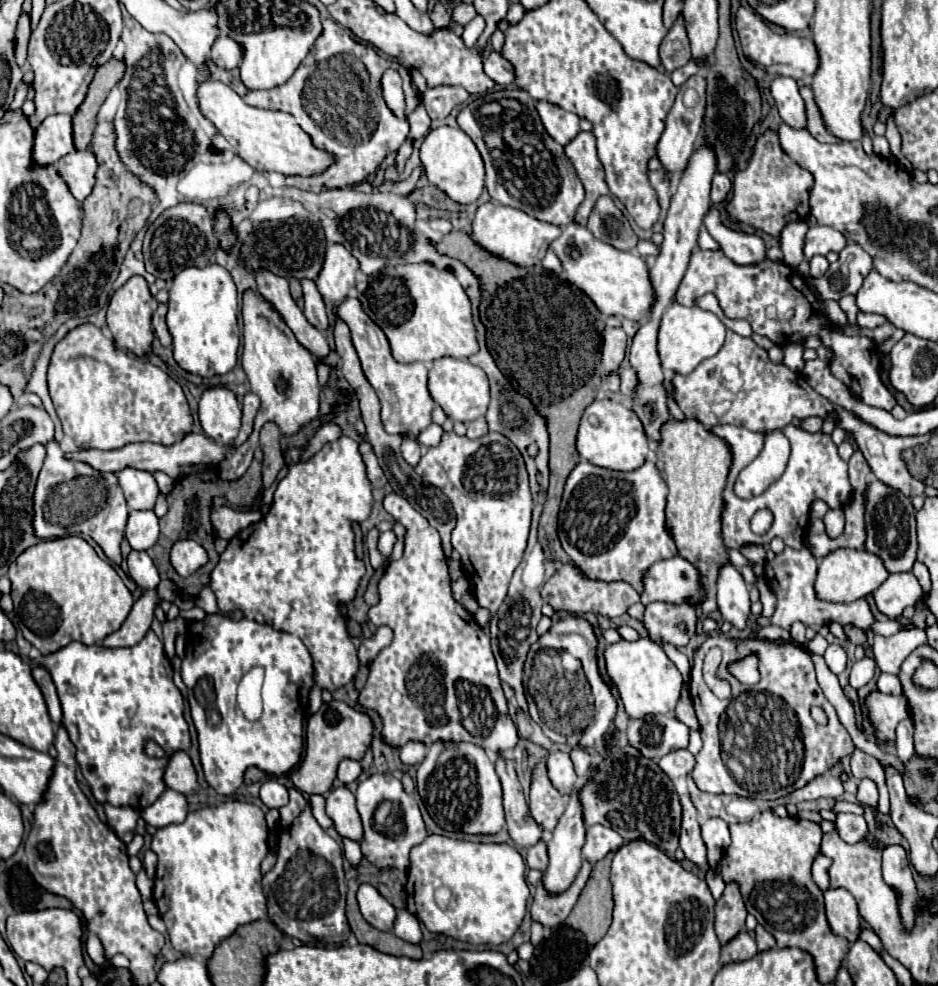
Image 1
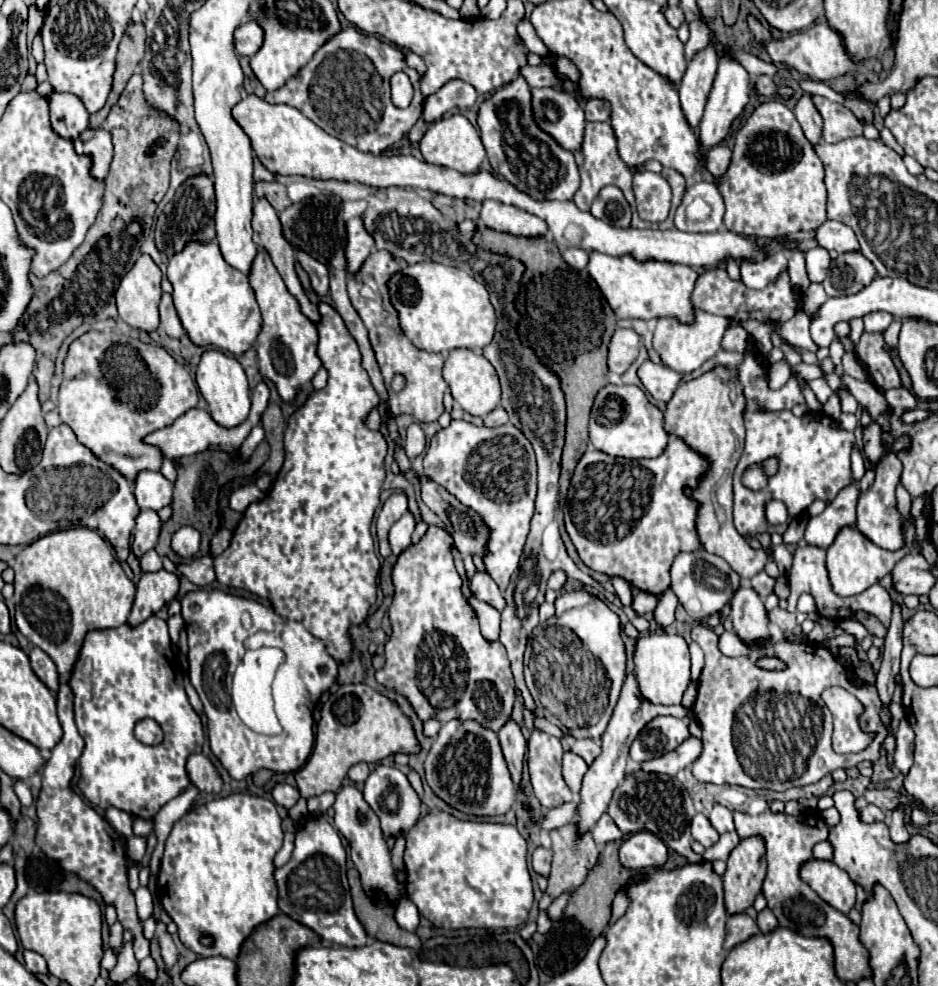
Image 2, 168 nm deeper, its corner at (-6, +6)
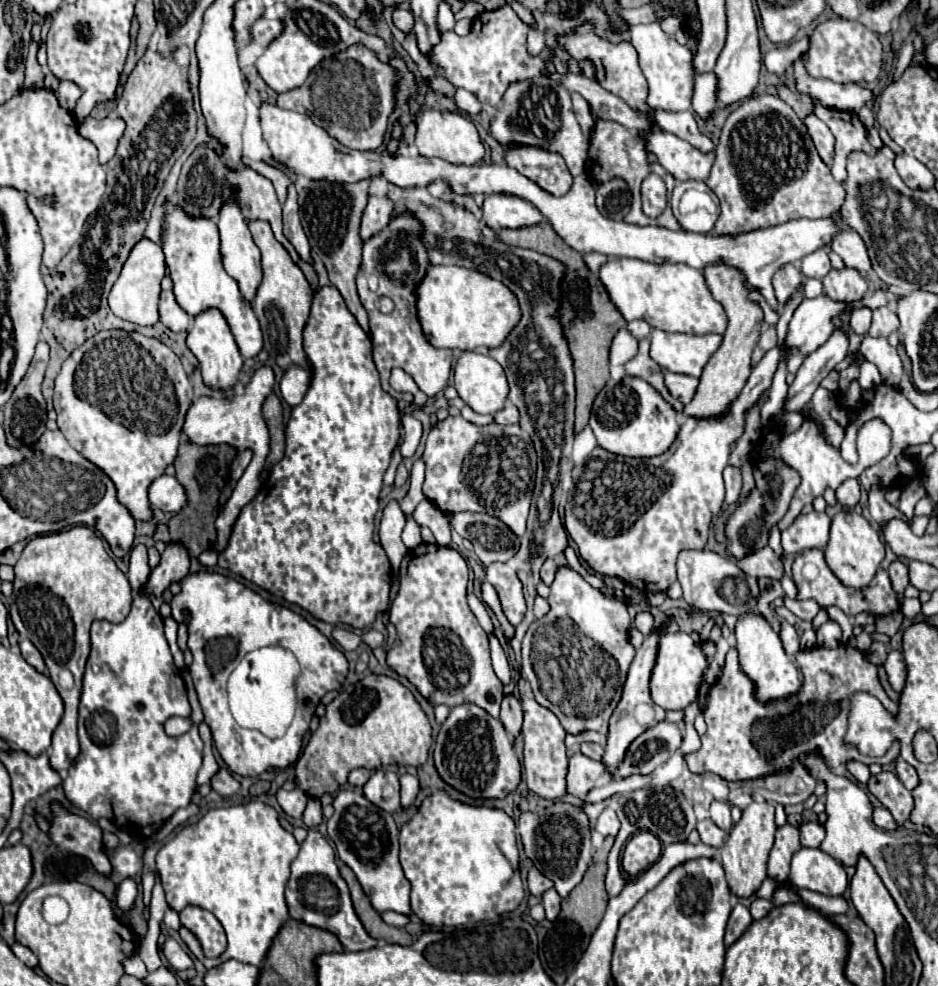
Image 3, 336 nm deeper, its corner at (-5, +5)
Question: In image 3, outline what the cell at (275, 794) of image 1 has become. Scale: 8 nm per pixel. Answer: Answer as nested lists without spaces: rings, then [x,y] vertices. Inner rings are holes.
[[[279,789],[279,791],[277,791],[277,801],[279,801],[281,809],[283,809],[287,815],[299,819],[309,799],[307,799],[307,795],[303,795],[303,791],[299,791],[299,789],[293,789],[293,791]]]

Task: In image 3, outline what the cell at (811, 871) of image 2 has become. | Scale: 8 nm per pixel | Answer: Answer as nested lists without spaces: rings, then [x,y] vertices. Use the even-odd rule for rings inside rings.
[[[799,849],[791,861],[791,883],[827,897],[839,897],[849,887],[847,873],[821,849]]]

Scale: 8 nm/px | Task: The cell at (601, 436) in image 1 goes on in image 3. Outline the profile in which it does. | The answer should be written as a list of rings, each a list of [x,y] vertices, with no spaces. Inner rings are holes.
[[[623,377],[621,381],[609,381],[595,397],[591,409],[591,429],[599,447],[615,455],[627,457],[657,457],[669,449],[679,431],[673,407],[661,399],[661,395],[639,377]]]

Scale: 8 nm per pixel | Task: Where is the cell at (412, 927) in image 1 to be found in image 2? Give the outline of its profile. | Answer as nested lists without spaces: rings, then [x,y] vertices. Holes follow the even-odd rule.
[[[402,898],[396,912],[394,912],[394,918],[398,922],[400,928],[404,930],[410,930],[414,932],[418,928],[418,922],[420,922],[420,916],[418,916],[418,908],[408,900],[408,898]]]

